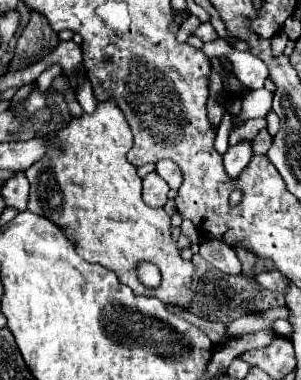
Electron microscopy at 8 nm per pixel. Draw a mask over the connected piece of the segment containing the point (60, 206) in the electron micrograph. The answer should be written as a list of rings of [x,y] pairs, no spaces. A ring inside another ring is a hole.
[[[110,98],[98,102],[92,114],[82,114],[80,118],[72,116],[70,122],[64,124],[60,130],[52,130],[50,124],[44,124],[34,138],[44,142],[46,156],[26,170],[26,176],[30,180],[28,210],[46,216],[48,220],[64,228],[68,236],[76,238],[76,250],[84,260],[100,262],[102,266],[114,270],[118,278],[134,290],[134,294],[156,296],[166,304],[178,304],[182,308],[188,308],[192,296],[190,282],[192,282],[194,266],[192,262],[182,260],[176,242],[170,236],[170,216],[164,210],[148,208],[142,200],[142,178],[126,158],[128,148],[132,148],[132,130],[122,110],[116,106],[116,100]],[[140,260],[148,260],[160,268],[162,284],[158,288],[146,288],[136,278],[136,264]]]

